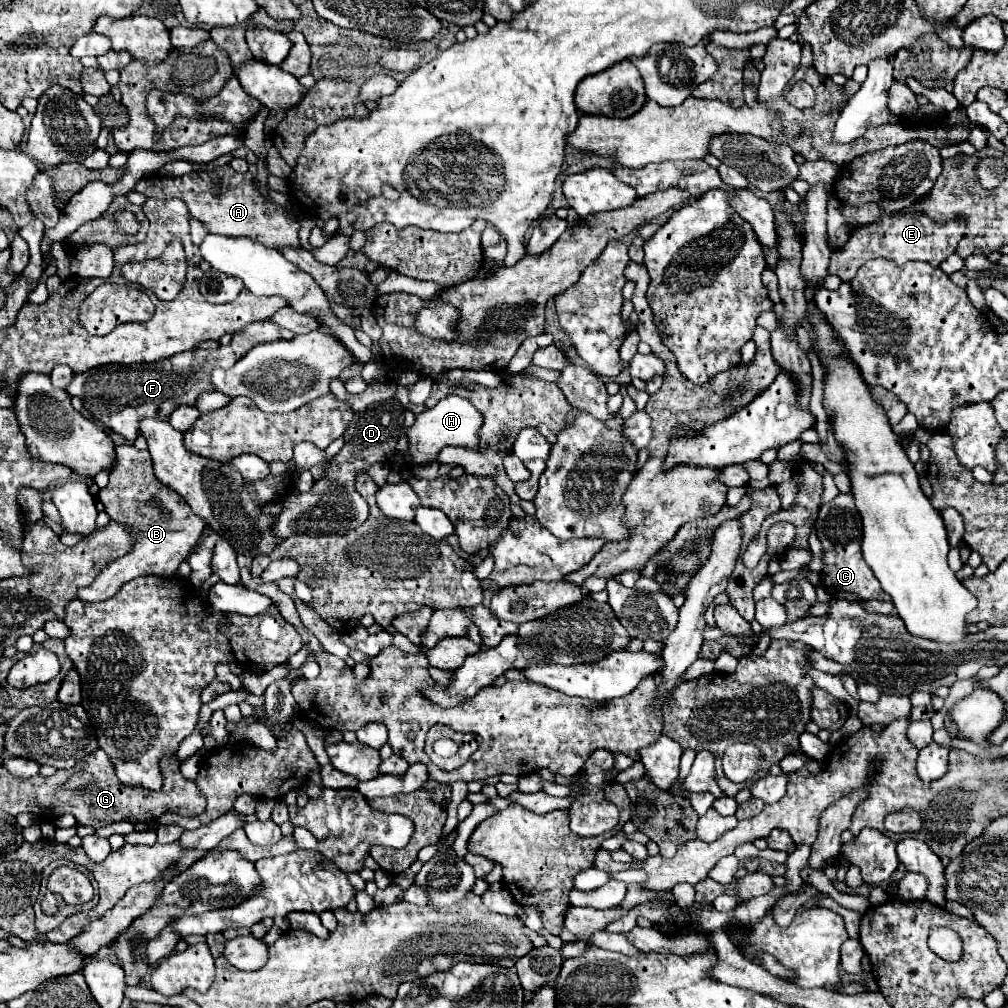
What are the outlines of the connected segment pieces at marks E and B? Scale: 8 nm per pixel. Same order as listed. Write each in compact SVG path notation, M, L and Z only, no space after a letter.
M921 212L893 214L891 218L883 218L881 222L859 228L859 234L855 232L843 248L835 250L831 254L829 274L837 274L843 282L851 282L851 278L855 278L863 262L871 258L879 258L879 256L891 258L899 266L903 266L909 260L923 260L923 262L929 262L931 266L939 266L945 258L949 258L955 252L959 240L965 234L965 228L967 228L967 220L963 216L951 218L947 222L939 222Z
M131 444L115 448L117 462L111 470L111 480L105 488L99 490L99 500L105 506L105 512L111 520L123 524L129 534L133 548L129 554L111 560L103 566L103 570L95 576L93 584L81 588L77 598L85 602L99 602L111 598L123 582L129 582L137 576L159 576L159 578L173 578L179 564L191 554L197 546L207 522L199 518L183 498L169 486L161 484L153 472L151 456L147 450L139 450Z

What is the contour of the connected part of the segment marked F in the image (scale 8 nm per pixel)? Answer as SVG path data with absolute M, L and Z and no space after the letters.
M253 322L247 326L247 330L235 332L233 340L227 346L219 346L215 350L185 350L181 354L175 354L167 360L151 362L151 364L105 364L95 366L87 372L75 374L71 384L67 386L69 396L79 396L83 400L83 406L107 428L121 434L127 440L135 440L139 436L139 418L167 418L167 414L179 406L179 402L195 404L197 396L207 390L211 392L211 370L215 366L219 368L231 368L251 346L267 340L279 340L281 328L271 322Z

